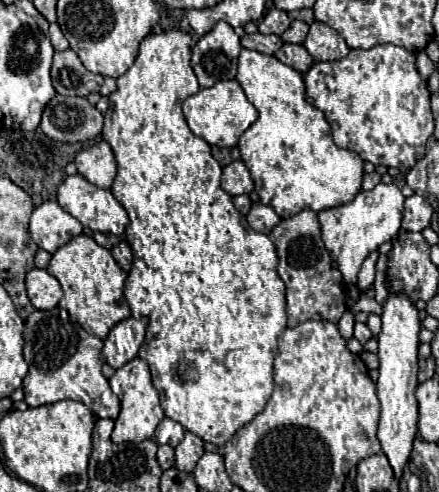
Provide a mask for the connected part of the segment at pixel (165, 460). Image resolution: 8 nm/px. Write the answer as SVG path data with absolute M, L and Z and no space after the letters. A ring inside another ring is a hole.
M159 446L159 452L157 452L157 460L159 460L159 466L163 470L169 470L175 466L175 452L171 446Z

